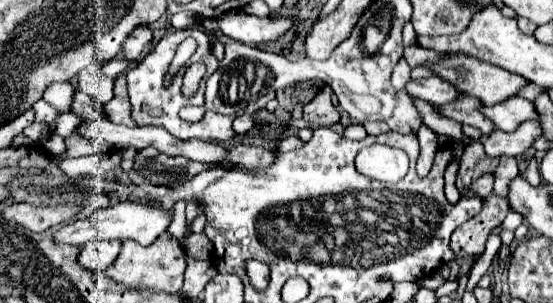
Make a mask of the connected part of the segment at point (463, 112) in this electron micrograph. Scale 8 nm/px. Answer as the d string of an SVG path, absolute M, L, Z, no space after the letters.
M458 96L454 102L442 104L442 106L434 106L436 112L440 112L446 118L452 118L460 124L468 124L478 128L482 134L490 134L492 132L492 122L488 118L484 118L478 108L480 108L480 100L472 98L472 96Z

